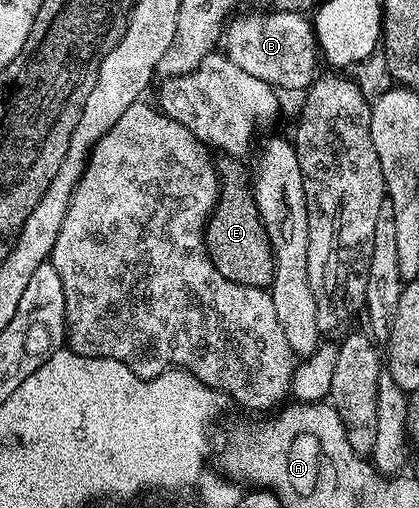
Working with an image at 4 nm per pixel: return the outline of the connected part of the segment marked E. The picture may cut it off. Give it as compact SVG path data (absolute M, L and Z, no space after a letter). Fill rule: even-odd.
M236 157L217 158L218 202L206 222L206 253L224 279L250 289L266 289L273 283L273 252L257 211L251 176L242 164Z

